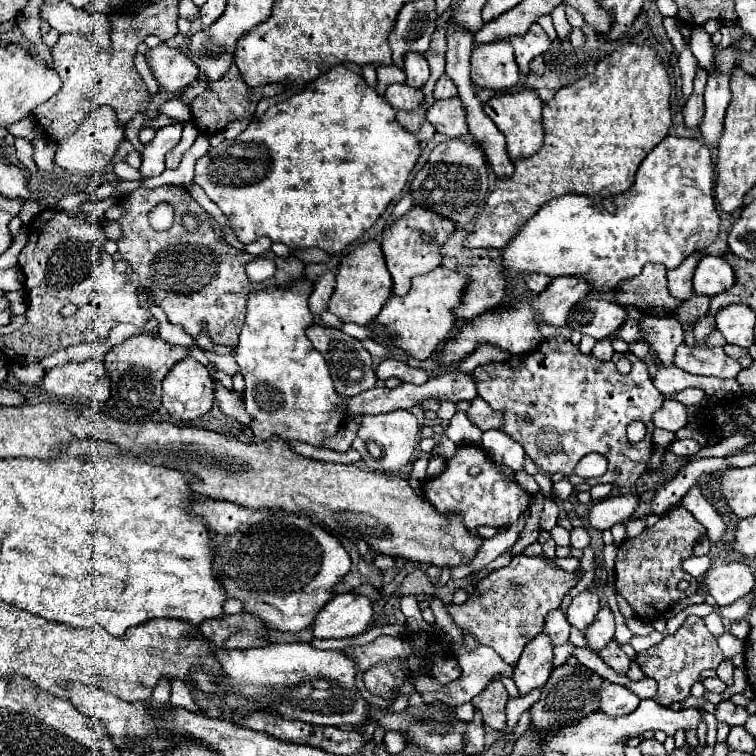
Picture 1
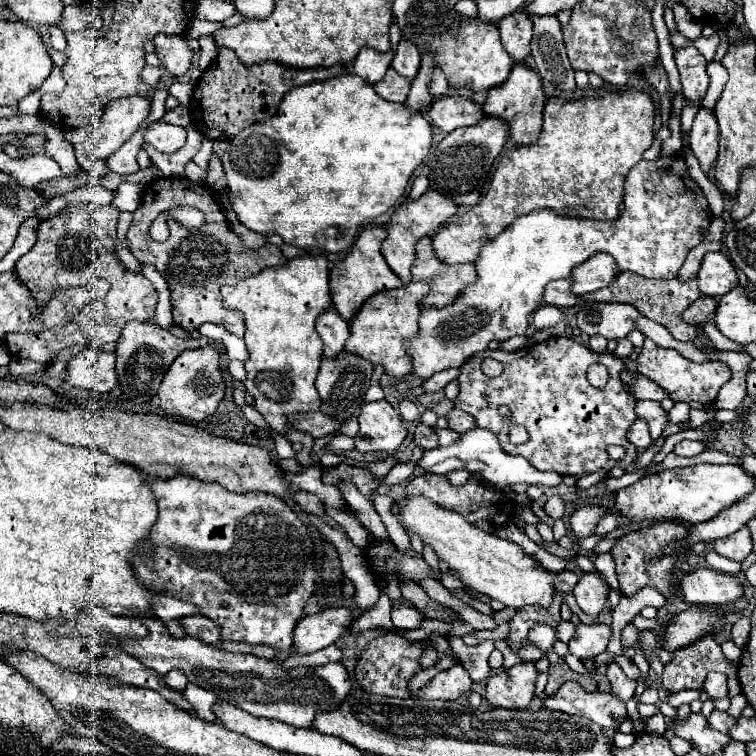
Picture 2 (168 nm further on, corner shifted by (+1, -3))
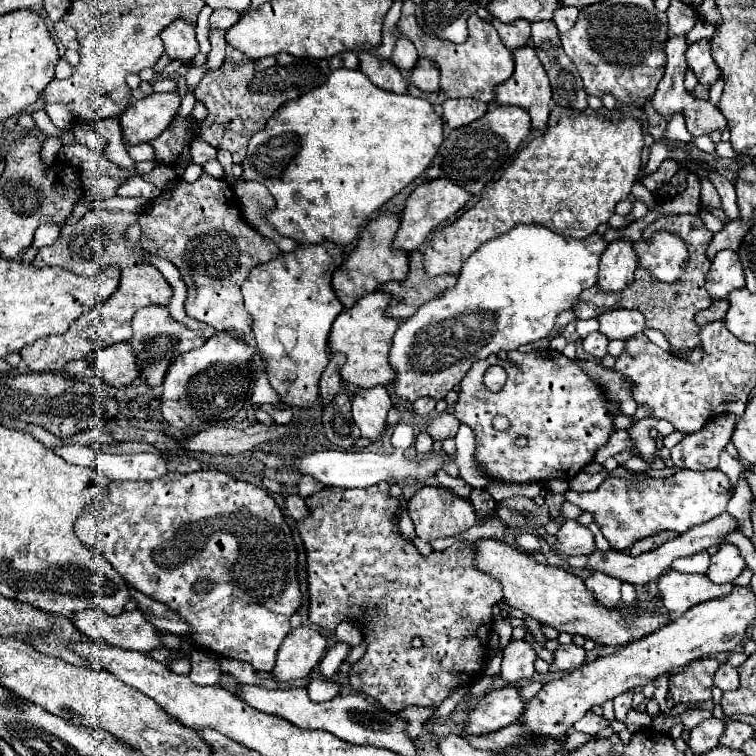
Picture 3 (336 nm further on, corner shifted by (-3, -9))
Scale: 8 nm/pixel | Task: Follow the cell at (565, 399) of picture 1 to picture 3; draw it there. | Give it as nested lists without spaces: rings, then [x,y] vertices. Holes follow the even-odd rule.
[[[553,349],[531,353],[509,351],[505,361],[499,361],[497,355],[477,361],[459,387],[459,401],[455,403],[453,415],[473,429],[481,465],[489,469],[491,477],[505,483],[573,479],[595,459],[597,449],[609,441],[611,433],[617,431],[613,417],[621,413],[619,403],[607,399],[603,387],[591,381],[583,371],[581,359],[569,359]],[[491,363],[501,365],[509,375],[507,383],[497,393],[489,391],[483,383],[483,373]],[[497,415],[509,419],[509,429],[499,431],[493,427]],[[517,435],[529,439],[525,449],[515,445]]]

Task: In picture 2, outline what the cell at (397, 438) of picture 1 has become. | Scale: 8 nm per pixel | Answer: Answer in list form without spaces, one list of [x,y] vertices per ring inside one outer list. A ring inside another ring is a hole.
[[[385,399],[363,403],[357,421],[359,435],[355,437],[355,449],[359,453],[395,451],[407,437],[405,423]]]

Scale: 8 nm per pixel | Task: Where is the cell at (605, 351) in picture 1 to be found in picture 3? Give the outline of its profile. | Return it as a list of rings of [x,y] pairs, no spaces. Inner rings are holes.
[[[595,331],[583,339],[583,349],[595,359],[601,359],[607,355],[607,345],[609,345],[609,339],[605,335],[601,335],[599,331]]]

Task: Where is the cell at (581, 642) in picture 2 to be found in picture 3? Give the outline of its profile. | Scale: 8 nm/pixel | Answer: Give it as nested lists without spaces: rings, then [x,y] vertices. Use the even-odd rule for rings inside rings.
[[[575,643],[571,645],[561,645],[555,651],[555,661],[551,665],[551,671],[567,671],[567,669],[577,669],[585,663],[587,651]]]

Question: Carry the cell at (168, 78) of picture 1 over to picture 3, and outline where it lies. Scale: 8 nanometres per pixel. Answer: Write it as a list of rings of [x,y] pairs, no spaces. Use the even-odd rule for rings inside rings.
[[[175,21],[173,25],[161,31],[161,39],[165,43],[165,53],[169,59],[179,59],[183,63],[191,63],[199,53],[199,45],[195,39],[195,25],[185,21]]]

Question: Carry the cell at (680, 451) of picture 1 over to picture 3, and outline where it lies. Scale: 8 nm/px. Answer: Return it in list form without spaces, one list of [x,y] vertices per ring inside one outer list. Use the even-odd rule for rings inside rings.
[[[733,413],[719,415],[709,421],[701,431],[685,435],[685,439],[671,449],[673,465],[695,471],[717,469],[719,453],[729,443],[735,421],[737,417]]]

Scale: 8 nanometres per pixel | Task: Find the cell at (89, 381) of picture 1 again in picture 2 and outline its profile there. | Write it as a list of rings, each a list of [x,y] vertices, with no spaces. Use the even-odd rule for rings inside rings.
[[[85,349],[67,365],[67,385],[93,389],[99,393],[111,391],[117,385],[115,351]]]

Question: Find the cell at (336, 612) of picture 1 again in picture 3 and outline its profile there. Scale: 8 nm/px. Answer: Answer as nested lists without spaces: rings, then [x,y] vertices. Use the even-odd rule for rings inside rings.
[[[315,627],[291,629],[277,653],[273,677],[277,681],[291,681],[307,677],[313,667],[319,665],[327,651],[327,637]]]

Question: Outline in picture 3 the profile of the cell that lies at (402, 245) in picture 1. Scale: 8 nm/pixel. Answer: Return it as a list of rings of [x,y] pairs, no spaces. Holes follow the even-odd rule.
[[[433,179],[433,181],[421,183],[405,201],[405,209],[401,213],[401,225],[399,225],[397,237],[393,241],[393,249],[401,249],[407,253],[415,251],[427,239],[431,229],[435,229],[445,219],[449,219],[451,215],[461,211],[469,199],[471,199],[471,195],[465,193],[463,189],[457,189],[457,185],[453,185],[449,179]]]

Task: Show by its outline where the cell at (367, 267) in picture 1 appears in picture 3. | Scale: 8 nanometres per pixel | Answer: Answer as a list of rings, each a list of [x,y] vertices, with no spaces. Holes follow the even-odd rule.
[[[383,213],[375,219],[371,219],[363,229],[363,233],[357,241],[357,247],[351,251],[351,255],[345,259],[345,263],[335,269],[331,283],[333,283],[335,295],[339,297],[339,301],[343,303],[345,309],[353,307],[357,303],[357,299],[377,291],[387,281],[405,281],[407,271],[409,271],[407,255],[405,255],[405,251],[393,251],[393,247],[391,247],[397,227],[399,227],[399,217],[391,215],[391,213]]]

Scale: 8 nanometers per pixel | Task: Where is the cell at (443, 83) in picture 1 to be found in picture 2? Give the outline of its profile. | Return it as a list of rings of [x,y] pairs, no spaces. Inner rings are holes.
[[[435,67],[433,75],[431,75],[431,81],[429,81],[429,93],[431,95],[445,95],[449,91],[449,85],[447,85],[447,79],[445,79],[445,73]]]

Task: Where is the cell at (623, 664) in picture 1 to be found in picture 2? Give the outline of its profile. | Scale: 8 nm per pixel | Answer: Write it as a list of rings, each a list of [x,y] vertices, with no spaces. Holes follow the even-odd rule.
[[[611,663],[609,667],[607,667],[607,677],[609,677],[609,681],[611,681],[611,685],[613,685],[613,695],[617,695],[617,699],[621,699],[623,703],[625,701],[629,701],[633,695],[635,695],[635,681],[629,681],[627,677],[625,677],[625,673],[621,671],[621,667],[619,665],[615,665],[615,663]]]

